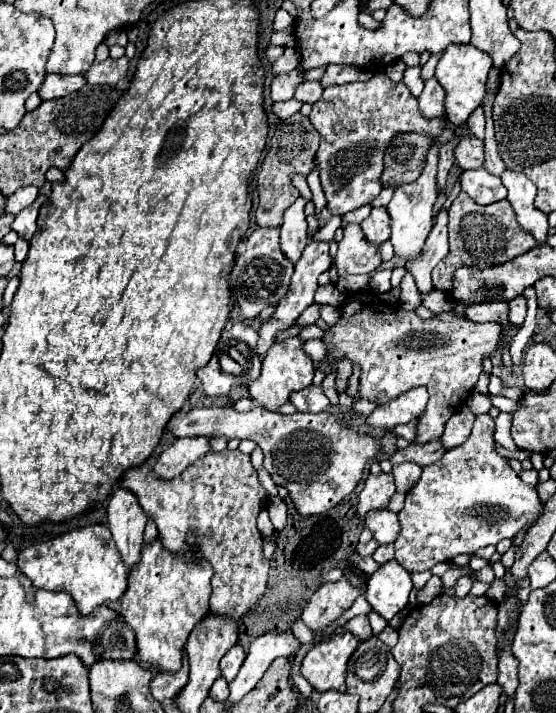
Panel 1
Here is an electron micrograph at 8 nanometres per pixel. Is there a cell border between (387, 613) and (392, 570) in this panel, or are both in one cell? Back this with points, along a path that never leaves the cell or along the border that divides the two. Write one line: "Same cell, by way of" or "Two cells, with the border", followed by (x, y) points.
Same cell, by way of (386, 608)

